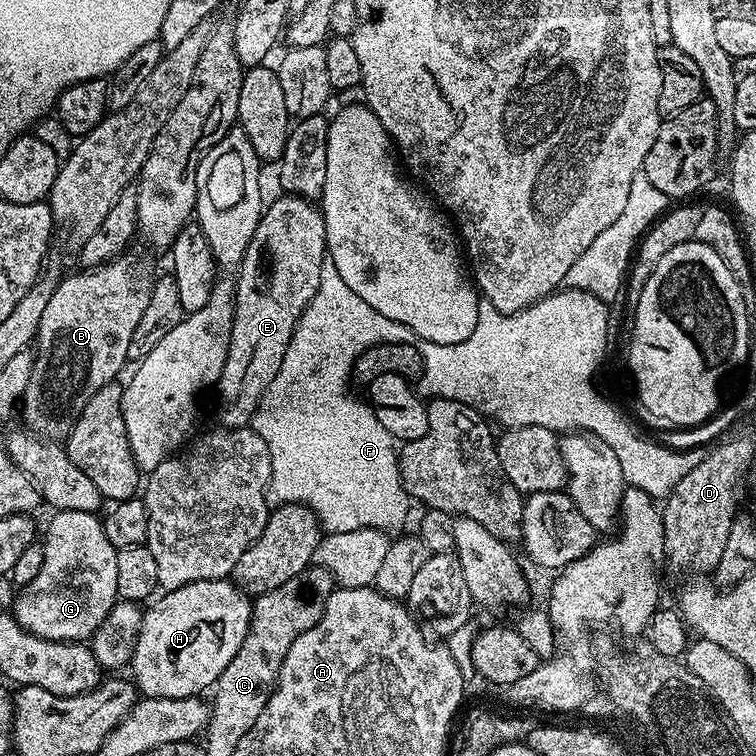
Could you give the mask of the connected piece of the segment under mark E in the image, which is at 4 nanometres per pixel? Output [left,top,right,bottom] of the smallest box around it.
[216,194,328,428]

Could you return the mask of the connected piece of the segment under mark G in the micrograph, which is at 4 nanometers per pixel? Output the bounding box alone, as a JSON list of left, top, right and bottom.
[11,510,118,642]

